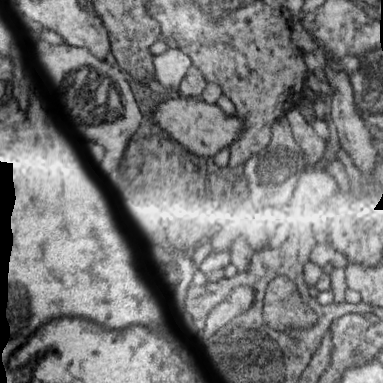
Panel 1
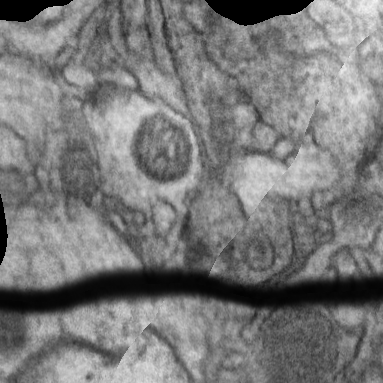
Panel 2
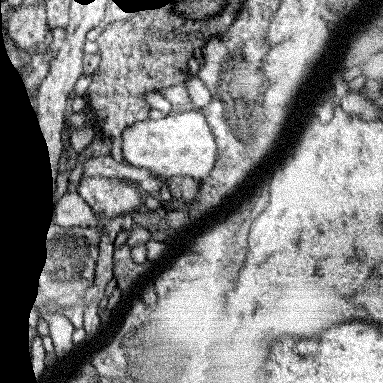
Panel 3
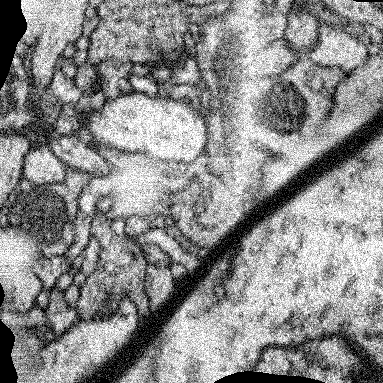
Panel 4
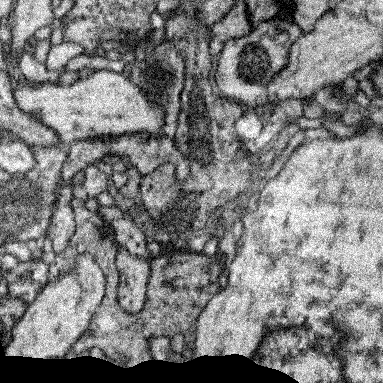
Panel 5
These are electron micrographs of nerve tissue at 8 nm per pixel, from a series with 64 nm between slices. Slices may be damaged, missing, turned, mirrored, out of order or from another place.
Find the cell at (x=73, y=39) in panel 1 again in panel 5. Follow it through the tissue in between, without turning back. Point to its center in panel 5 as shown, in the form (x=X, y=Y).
(x=234, y=24)

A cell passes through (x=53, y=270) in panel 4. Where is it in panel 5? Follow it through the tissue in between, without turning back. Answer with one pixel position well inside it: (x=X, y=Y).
(x=23, y=250)

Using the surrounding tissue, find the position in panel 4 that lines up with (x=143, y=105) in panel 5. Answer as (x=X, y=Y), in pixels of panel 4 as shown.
(x=176, y=128)

